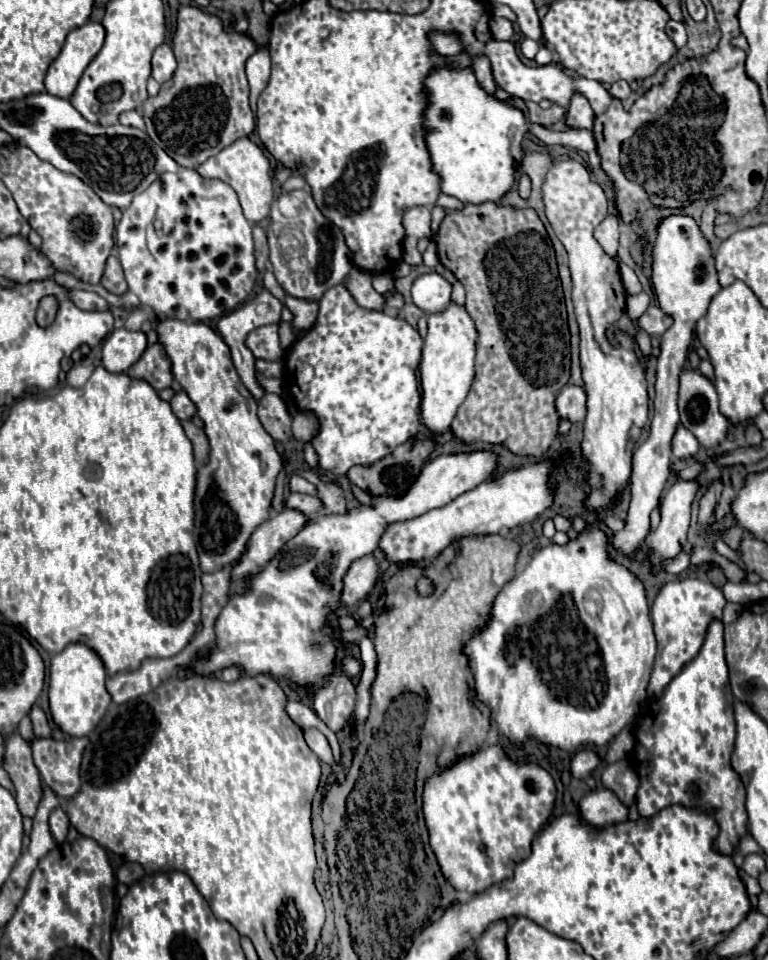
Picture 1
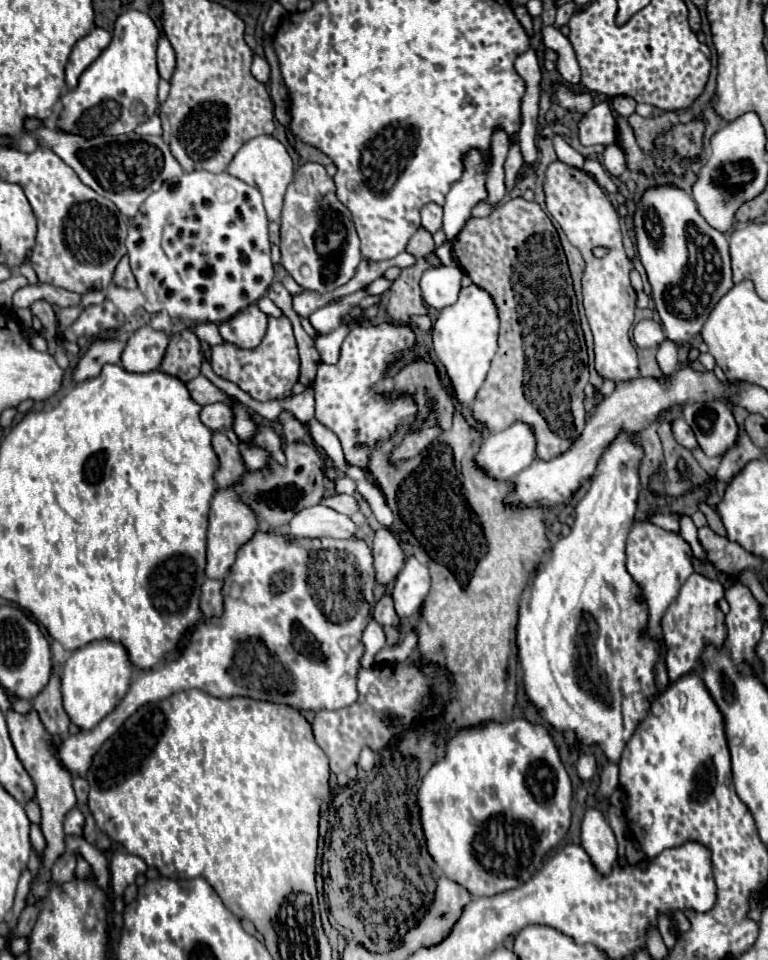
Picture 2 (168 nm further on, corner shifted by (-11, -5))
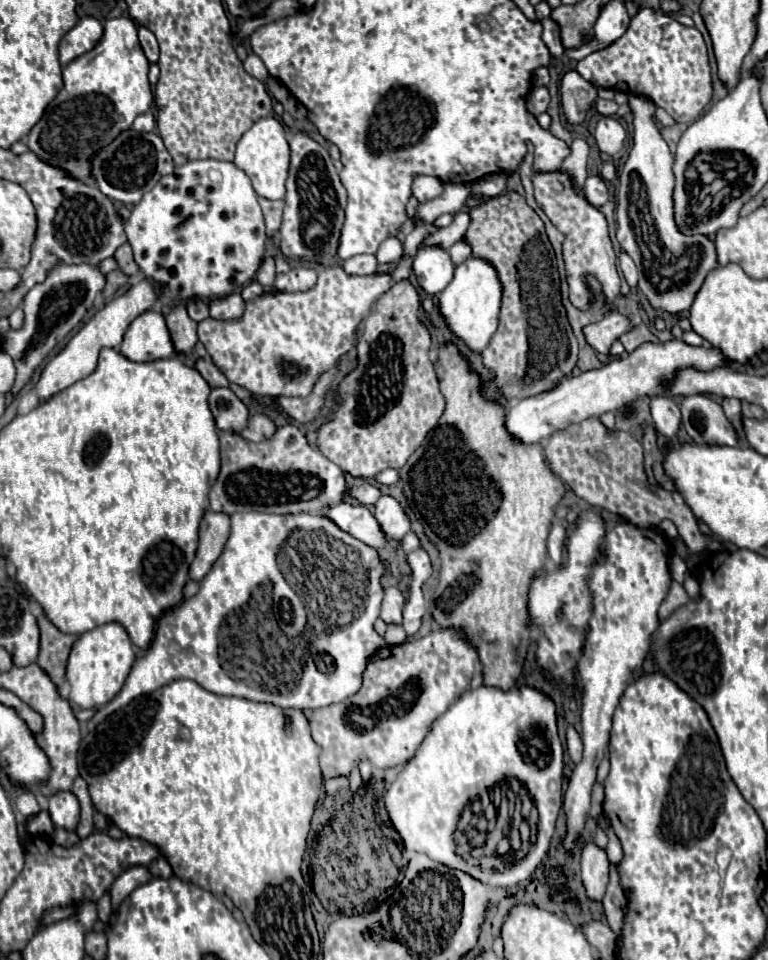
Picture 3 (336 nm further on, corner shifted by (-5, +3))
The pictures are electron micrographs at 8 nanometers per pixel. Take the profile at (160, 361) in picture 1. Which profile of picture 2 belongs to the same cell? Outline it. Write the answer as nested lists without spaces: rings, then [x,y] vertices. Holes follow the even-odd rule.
[[[179,331],[171,337],[159,371],[187,383],[199,375],[199,367],[201,367],[199,353],[201,347],[197,335],[191,331]]]

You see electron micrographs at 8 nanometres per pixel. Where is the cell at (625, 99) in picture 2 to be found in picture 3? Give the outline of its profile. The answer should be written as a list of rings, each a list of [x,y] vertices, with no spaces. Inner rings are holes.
[[[597,99],[597,111],[603,115],[603,117],[613,117],[617,113],[619,105],[615,101],[605,101],[605,99]]]

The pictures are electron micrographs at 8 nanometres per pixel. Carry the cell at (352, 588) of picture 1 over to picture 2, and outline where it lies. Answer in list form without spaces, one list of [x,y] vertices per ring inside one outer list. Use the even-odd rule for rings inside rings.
[[[379,529],[373,541],[373,565],[375,565],[375,583],[391,585],[395,573],[403,569],[403,551],[399,545],[399,537],[389,529]]]

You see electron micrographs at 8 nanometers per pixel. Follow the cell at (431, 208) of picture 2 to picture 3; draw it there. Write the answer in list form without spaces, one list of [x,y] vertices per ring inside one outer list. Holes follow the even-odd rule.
[[[415,175],[413,179],[413,195],[423,203],[429,199],[435,199],[443,193],[445,183],[439,181],[437,177],[429,177],[429,175]]]

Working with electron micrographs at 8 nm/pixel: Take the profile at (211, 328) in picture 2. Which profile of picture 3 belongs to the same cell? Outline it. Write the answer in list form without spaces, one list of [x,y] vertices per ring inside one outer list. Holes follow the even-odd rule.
[[[189,299],[185,303],[187,307],[187,313],[193,321],[201,321],[201,319],[207,319],[209,317],[209,309],[207,309],[207,301],[205,299]]]

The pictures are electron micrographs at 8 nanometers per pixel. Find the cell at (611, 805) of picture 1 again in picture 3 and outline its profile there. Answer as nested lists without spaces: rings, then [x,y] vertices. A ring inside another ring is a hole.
[[[587,843],[581,851],[581,877],[587,897],[601,901],[609,883],[609,859],[595,843]]]

